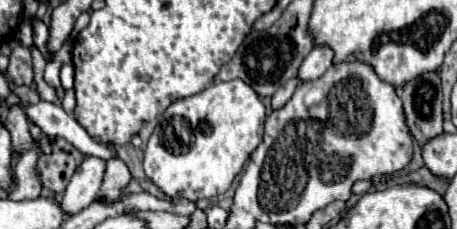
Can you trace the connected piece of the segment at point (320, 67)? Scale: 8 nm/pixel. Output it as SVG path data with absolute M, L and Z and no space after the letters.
M314 47L308 57L304 57L300 69L298 69L298 79L300 83L304 81L314 81L316 77L322 77L324 71L332 65L332 49L328 47Z

